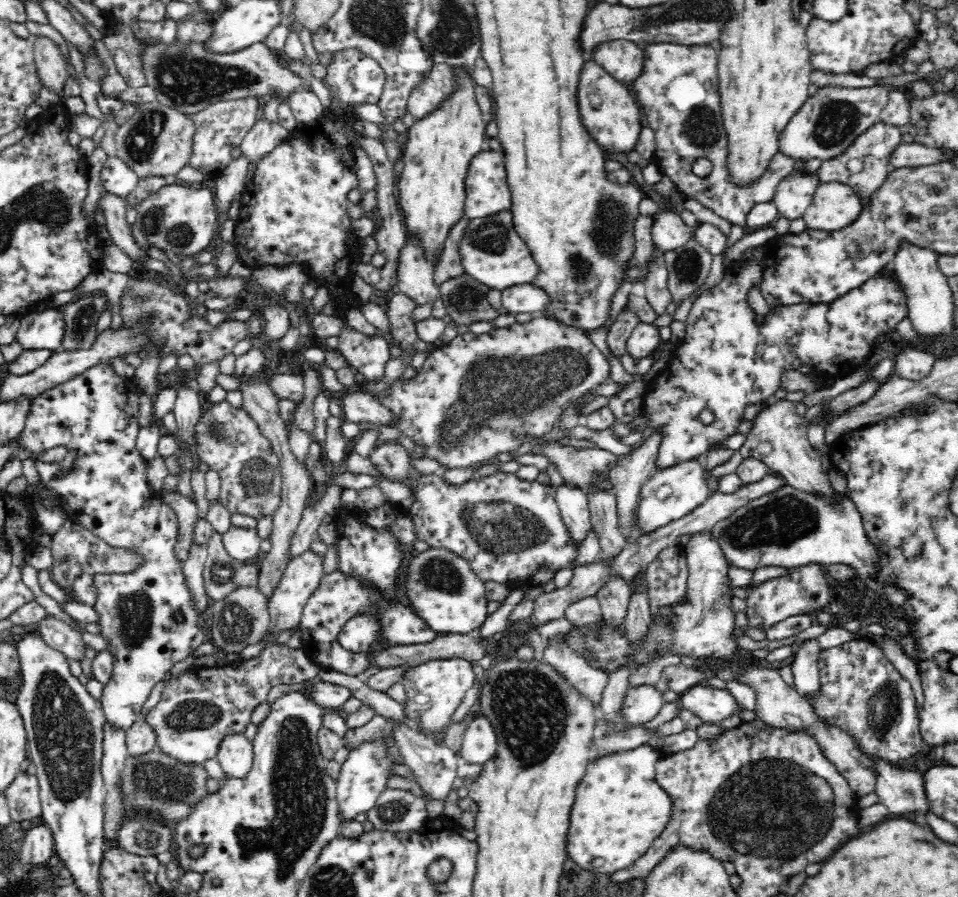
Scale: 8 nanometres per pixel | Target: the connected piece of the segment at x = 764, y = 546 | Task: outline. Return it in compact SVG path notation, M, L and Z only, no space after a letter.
M790 485L732 510L703 534L706 539L718 543L730 570L754 572L770 566L790 569L821 562L826 568L834 564L852 566L862 582L879 581L885 575L886 560L890 558L889 550L866 532L861 514L851 498L842 503L841 508L830 508Z

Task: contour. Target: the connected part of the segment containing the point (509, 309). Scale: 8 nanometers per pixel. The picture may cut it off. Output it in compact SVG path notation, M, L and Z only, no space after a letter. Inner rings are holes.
M530 283L500 290L500 308L504 308L506 313L512 315L520 314L520 312L538 315L544 304L546 304L546 298L542 291L534 288L534 285Z

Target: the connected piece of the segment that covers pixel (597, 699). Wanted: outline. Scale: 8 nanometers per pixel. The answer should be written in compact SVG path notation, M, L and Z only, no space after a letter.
M563 633L548 639L548 645L544 649L544 662L571 686L571 690L583 696L592 708L599 711L604 692L610 684L610 675L588 666L584 658L574 654L574 651L564 644L564 638L566 634Z

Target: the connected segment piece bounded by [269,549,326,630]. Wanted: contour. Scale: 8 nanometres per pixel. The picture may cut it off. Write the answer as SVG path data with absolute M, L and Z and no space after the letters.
M309 549L299 556L294 556L294 560L290 562L290 568L284 574L274 602L269 604L269 611L272 611L271 621L280 629L299 625L304 605L326 574L324 560L322 554Z

